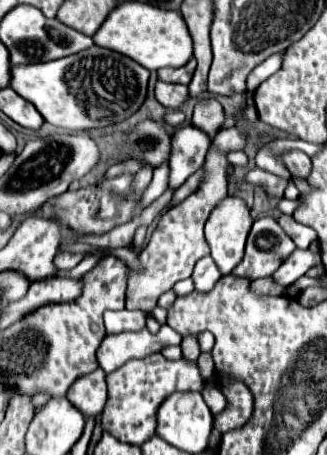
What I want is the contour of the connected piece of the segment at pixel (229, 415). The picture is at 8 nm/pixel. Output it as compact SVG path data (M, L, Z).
M217 377L213 381L213 385L217 389L223 391L225 397L233 397L229 399L229 407L225 413L219 415L219 419L215 417L215 425L219 425L219 431L231 431L231 429L241 429L249 417L253 415L253 393L249 391L249 387L243 381L231 379L231 377Z

